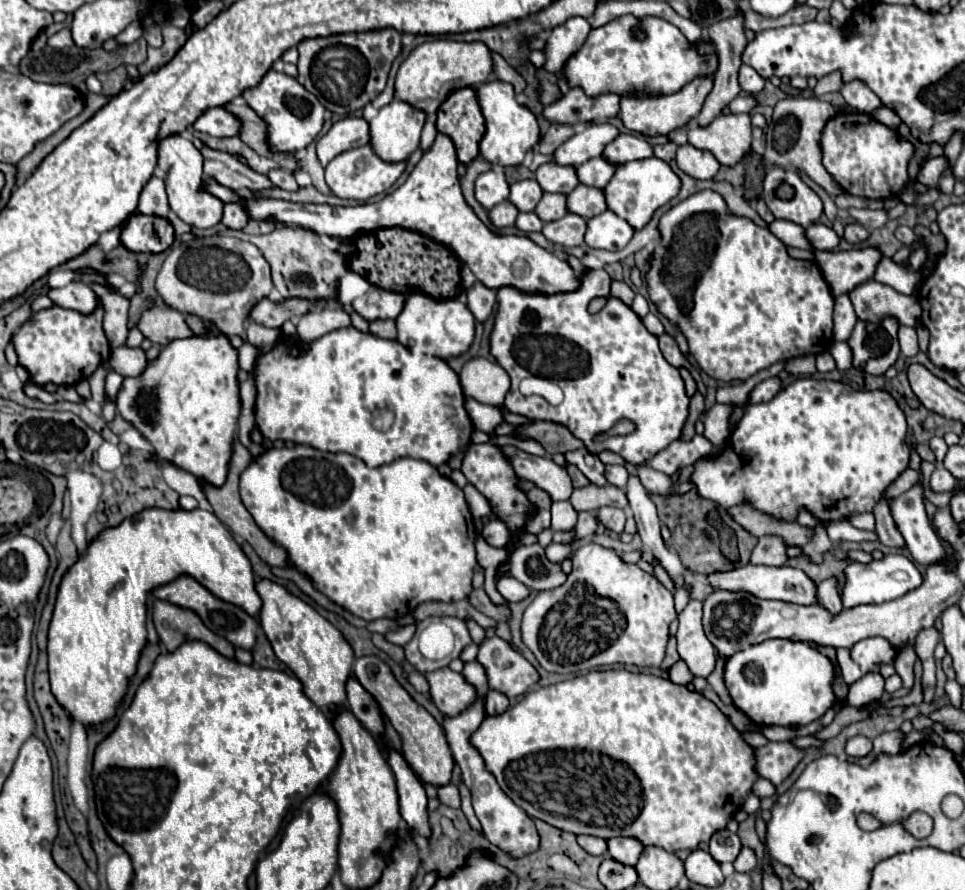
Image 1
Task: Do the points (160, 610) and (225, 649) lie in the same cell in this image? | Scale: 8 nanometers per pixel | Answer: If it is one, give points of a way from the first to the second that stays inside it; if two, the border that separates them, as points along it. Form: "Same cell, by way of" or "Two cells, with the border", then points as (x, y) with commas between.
Same cell, by way of (192, 631)

